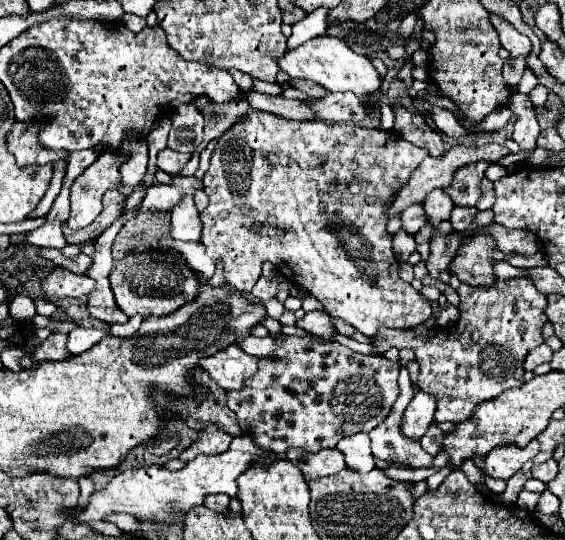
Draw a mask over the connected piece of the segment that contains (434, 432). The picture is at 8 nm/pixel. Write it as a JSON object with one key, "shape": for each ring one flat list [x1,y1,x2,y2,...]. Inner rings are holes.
{"shape":[[432,424,432,426,428,428,428,432,420,438,420,444,422,444,422,448,424,448,428,454,436,456,436,454,440,452,440,446,442,446,442,430,436,428,436,424]]}

